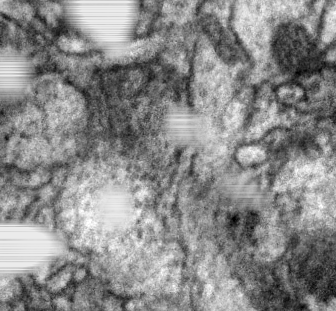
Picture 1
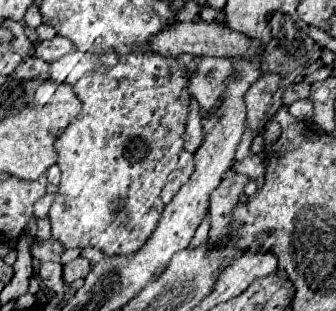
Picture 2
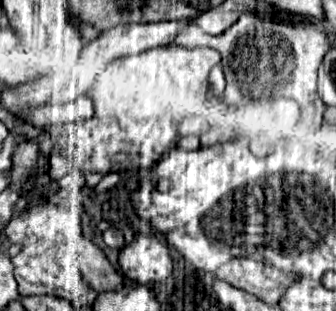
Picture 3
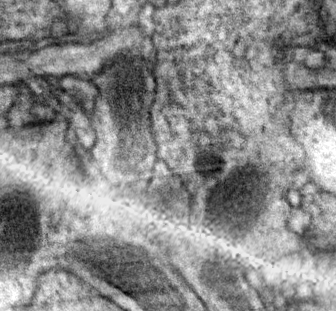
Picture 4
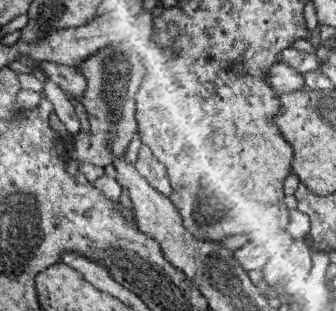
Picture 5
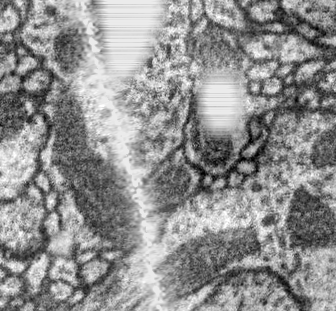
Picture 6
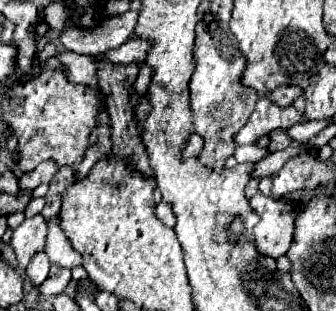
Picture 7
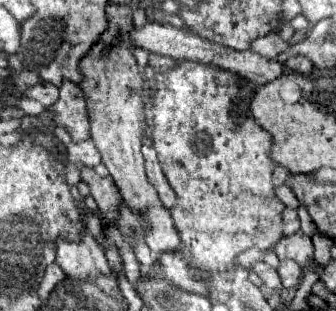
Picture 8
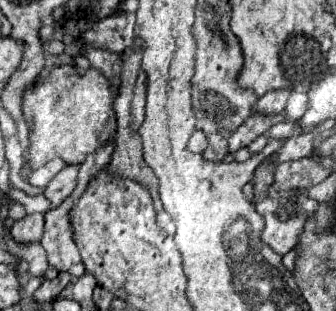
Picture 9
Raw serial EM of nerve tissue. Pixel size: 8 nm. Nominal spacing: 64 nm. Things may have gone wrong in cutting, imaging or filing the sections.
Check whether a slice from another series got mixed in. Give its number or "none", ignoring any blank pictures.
3

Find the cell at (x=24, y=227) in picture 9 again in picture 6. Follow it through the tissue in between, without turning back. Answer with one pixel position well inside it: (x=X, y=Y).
(x=63, y=269)

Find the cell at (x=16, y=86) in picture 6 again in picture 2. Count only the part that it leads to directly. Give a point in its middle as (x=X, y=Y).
(x=33, y=68)

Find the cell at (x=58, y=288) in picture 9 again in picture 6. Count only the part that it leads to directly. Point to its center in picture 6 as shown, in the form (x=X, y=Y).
(x=91, y=274)

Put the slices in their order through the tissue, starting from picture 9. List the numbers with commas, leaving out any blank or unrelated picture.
9, 7, 1, 8, 2, 5, 4, 6

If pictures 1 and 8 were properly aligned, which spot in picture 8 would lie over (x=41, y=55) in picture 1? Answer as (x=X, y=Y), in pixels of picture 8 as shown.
(x=294, y=55)

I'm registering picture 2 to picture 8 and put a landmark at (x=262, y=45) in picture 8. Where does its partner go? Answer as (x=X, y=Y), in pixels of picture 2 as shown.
(x=73, y=45)

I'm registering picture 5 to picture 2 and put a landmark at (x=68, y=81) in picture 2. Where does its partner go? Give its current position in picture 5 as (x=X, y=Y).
(x=273, y=90)

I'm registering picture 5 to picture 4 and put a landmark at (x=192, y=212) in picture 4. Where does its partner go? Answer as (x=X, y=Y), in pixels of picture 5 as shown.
(x=179, y=195)

